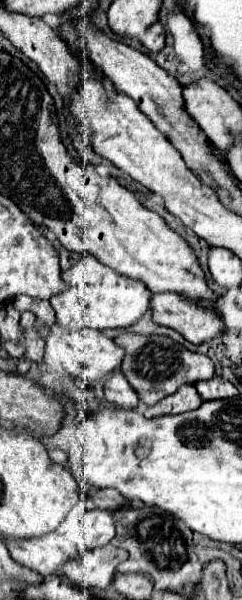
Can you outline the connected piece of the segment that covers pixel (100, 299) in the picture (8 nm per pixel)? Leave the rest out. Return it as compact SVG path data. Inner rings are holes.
M84 255L74 267L62 273L62 279L68 283L68 291L52 297L50 303L56 311L56 323L70 333L76 333L84 327L98 331L124 329L134 325L148 311L150 291L142 285L142 281L118 275L92 255Z

